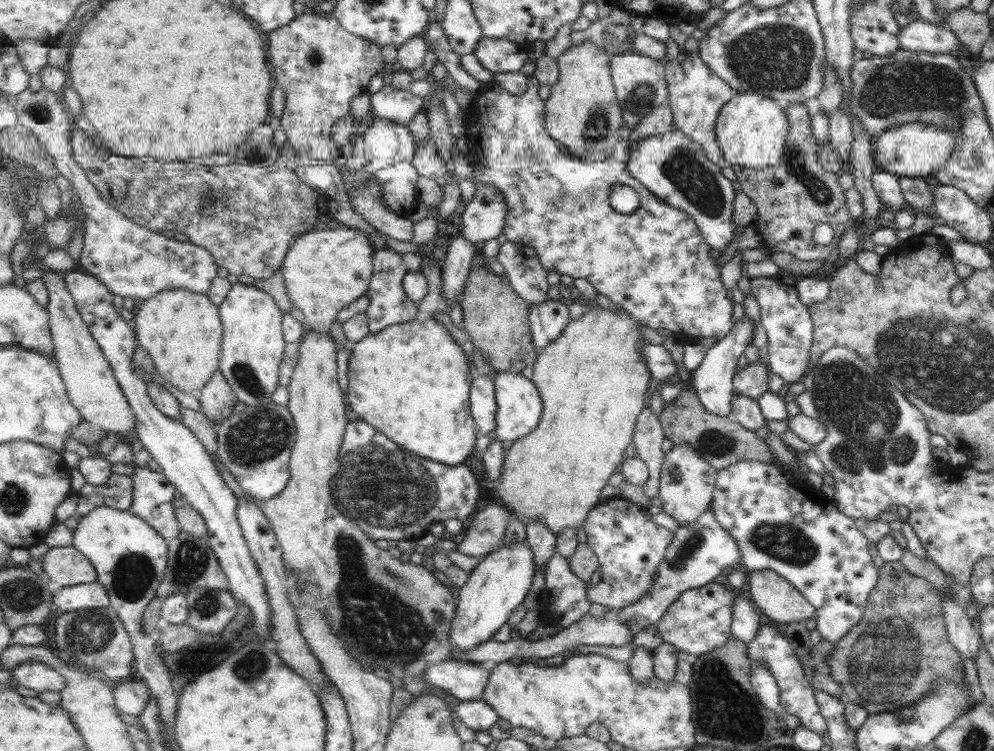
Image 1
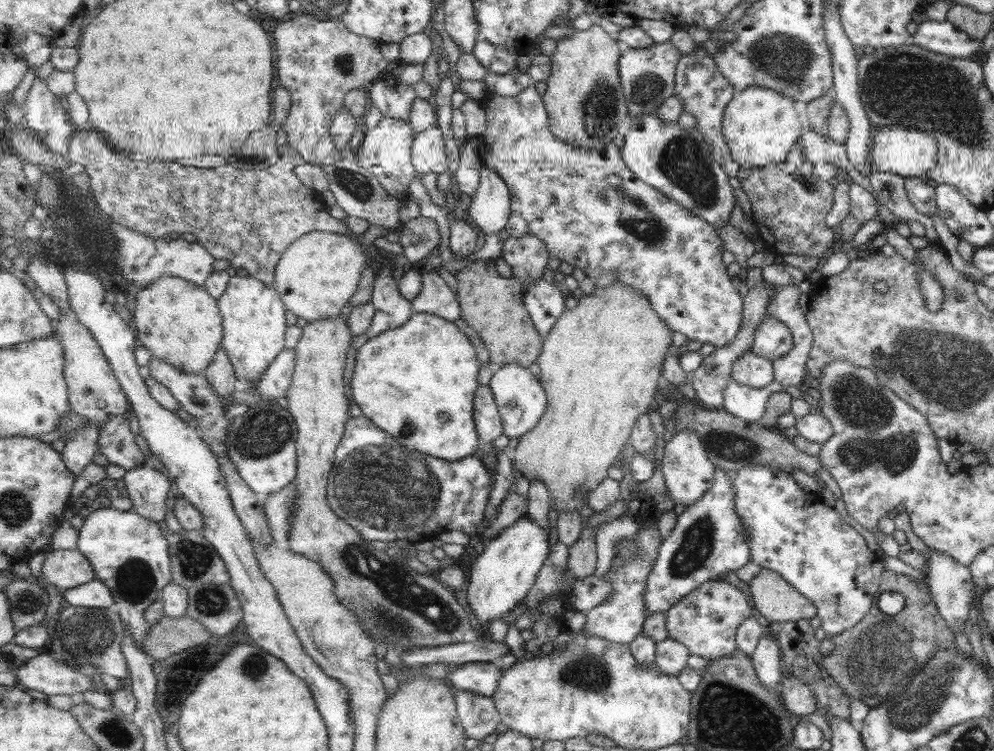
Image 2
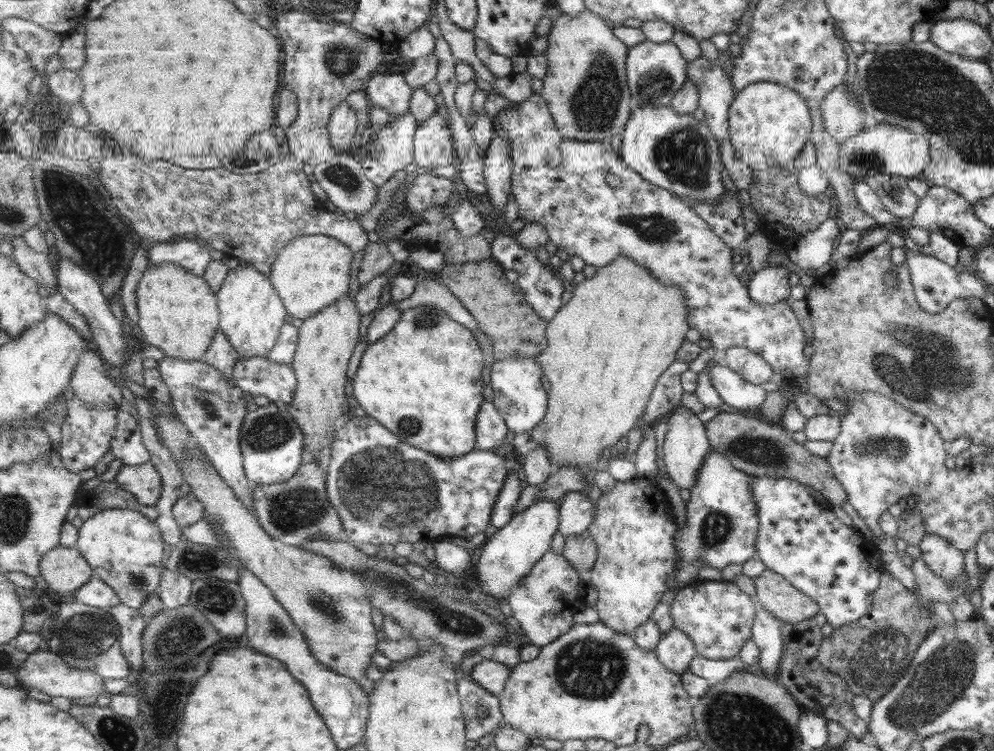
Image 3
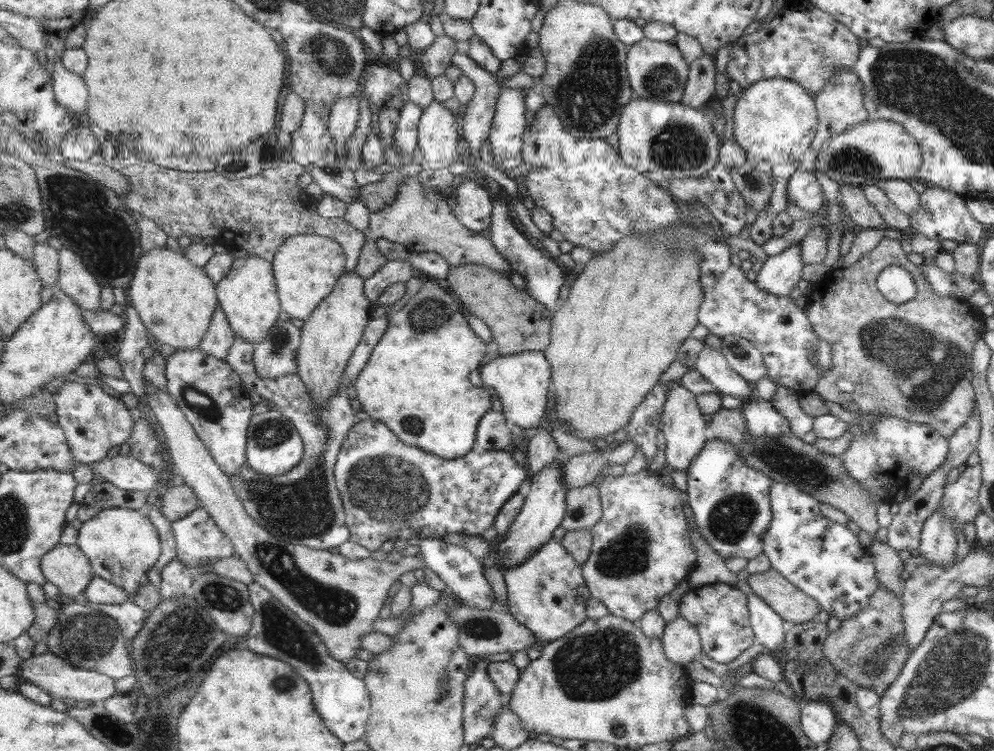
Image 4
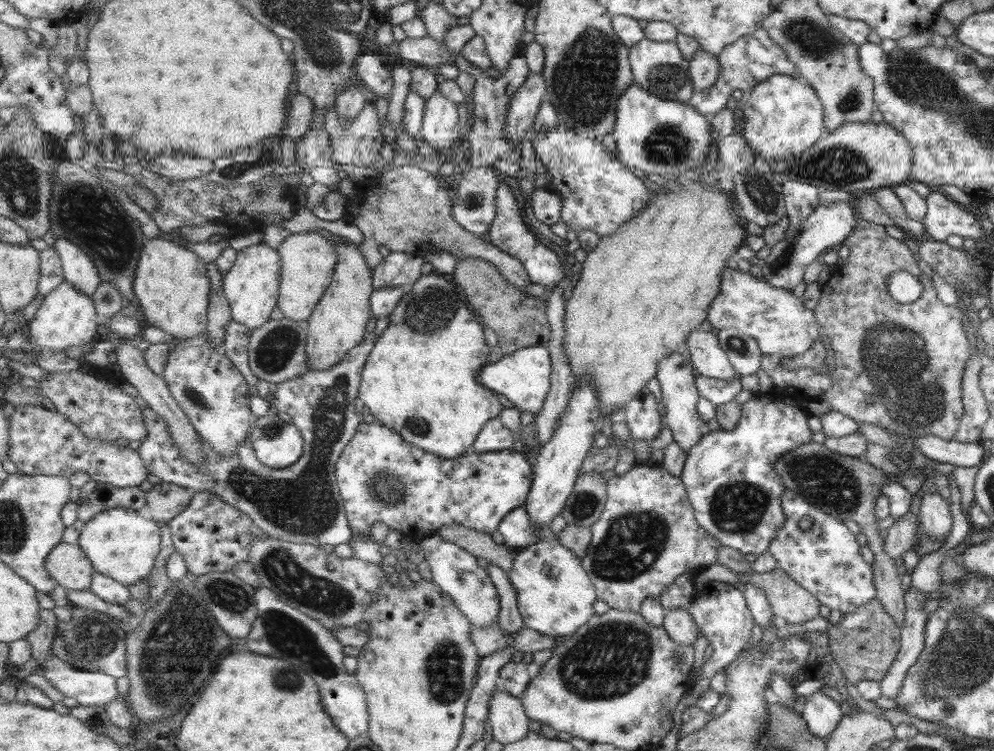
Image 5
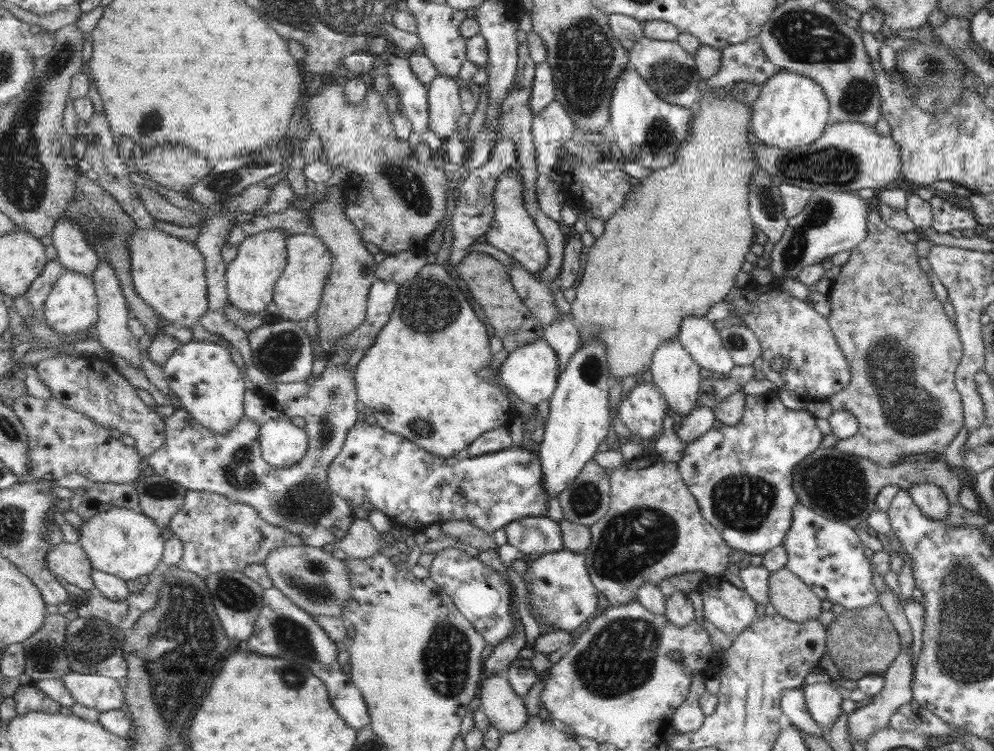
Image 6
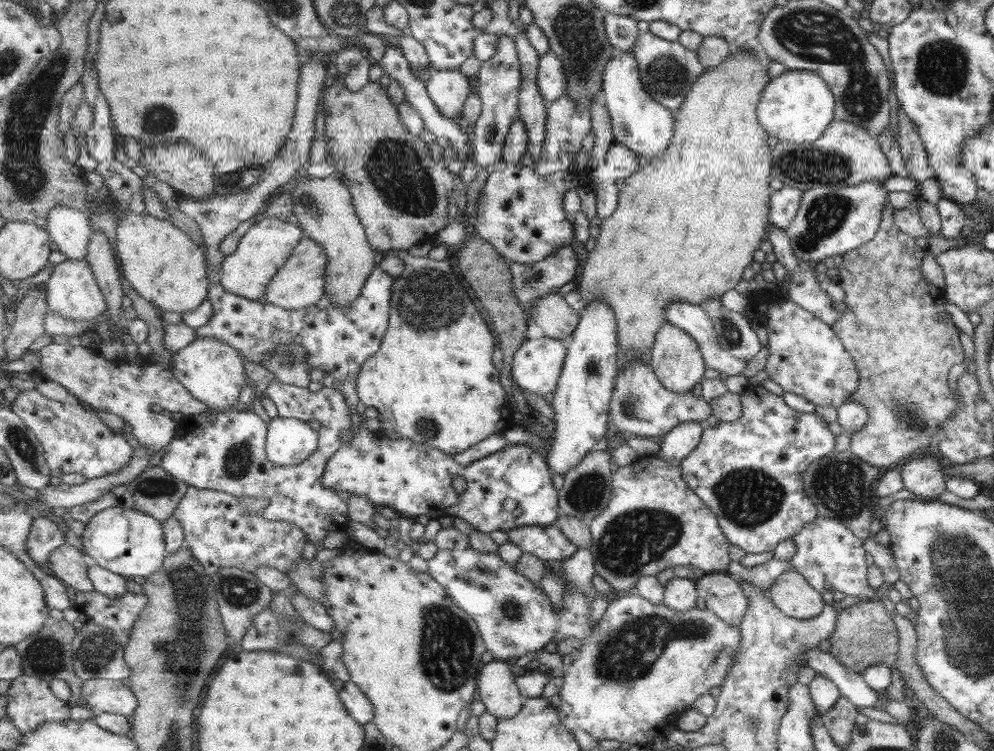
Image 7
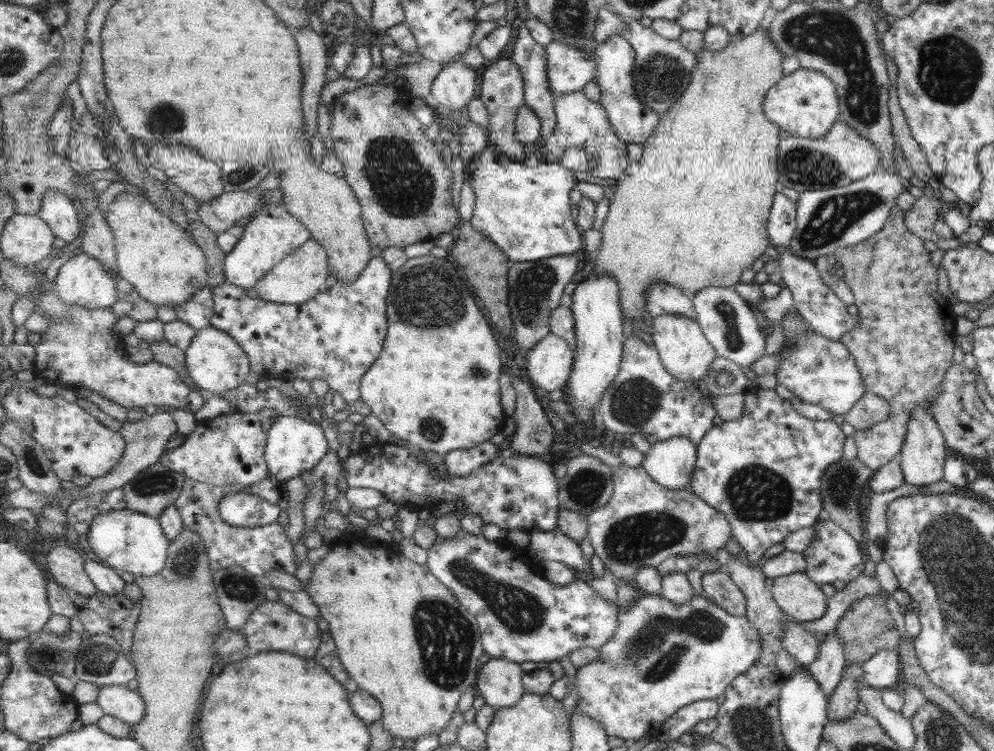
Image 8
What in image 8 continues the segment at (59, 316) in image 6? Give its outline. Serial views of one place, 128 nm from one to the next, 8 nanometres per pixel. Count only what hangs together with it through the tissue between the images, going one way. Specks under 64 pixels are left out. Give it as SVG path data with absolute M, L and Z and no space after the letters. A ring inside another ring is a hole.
M82 252L67 260L55 280L57 293L67 303L83 305L85 307L110 307L119 300L119 280L121 277L104 266L101 259L97 259Z

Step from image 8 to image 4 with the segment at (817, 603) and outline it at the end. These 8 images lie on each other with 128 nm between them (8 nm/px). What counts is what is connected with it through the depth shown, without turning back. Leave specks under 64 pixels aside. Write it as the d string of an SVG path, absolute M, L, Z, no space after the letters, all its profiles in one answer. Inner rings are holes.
M691 527L690 532L692 532L693 545L699 553L694 569L687 578L691 587L701 587L712 583L736 584L735 573L725 567L724 559L715 553ZM775 569L762 573L748 574L745 582L752 594L763 600L784 621L804 623L811 620L820 610L813 598L795 589L786 578Z

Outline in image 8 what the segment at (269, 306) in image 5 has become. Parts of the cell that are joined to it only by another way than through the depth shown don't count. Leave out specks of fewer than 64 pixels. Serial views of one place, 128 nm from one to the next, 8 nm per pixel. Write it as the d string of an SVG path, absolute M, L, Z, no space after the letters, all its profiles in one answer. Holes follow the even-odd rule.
M283 203L277 206L263 204L244 228L242 239L225 260L225 275L227 275L227 282L245 290L254 289L255 285L259 284L259 280L263 279L279 262L294 254L305 242L313 239L307 225L291 214Z

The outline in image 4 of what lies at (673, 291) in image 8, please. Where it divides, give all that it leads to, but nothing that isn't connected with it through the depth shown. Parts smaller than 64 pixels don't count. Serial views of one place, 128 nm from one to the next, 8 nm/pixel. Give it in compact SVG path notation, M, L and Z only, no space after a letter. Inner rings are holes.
M703 344L695 363L699 374L711 383L720 396L729 394L737 397L741 402L752 400L751 388L723 358L718 350Z

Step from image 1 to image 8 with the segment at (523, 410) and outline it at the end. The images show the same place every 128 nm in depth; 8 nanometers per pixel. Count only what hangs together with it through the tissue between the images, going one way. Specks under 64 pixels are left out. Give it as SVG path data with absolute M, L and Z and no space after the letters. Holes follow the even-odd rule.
M552 332L525 354L523 367L529 379L545 394L567 390L574 362L575 351L567 339Z

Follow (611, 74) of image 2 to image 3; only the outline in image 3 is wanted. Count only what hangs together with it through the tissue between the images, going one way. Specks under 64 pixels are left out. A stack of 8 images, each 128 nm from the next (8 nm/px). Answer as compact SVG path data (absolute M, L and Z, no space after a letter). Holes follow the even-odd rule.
M588 9L576 18L562 14L554 21L546 38L549 72L542 80L541 94L550 104L557 129L565 137L578 141L605 141L615 134L622 134L636 104L627 78L630 47L614 34L614 29L609 28L605 19Z

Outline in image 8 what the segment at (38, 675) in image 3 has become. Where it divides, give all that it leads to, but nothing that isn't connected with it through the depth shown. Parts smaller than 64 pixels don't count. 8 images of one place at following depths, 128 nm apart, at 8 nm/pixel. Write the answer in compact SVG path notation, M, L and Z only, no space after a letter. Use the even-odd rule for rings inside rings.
M126 685L103 686L99 689L97 703L105 714L117 716L132 726L145 718L146 702L137 690L129 690Z

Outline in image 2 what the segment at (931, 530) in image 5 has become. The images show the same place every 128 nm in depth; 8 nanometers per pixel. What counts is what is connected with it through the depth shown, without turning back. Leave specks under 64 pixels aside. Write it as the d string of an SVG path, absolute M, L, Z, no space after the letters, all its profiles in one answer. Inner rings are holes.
M928 548L927 560L929 560L929 573L925 576L925 582L929 587L929 596L937 612L952 632L956 630L964 632L969 625L967 614L971 597L973 597L972 578L968 567L957 563L955 559L937 549Z

